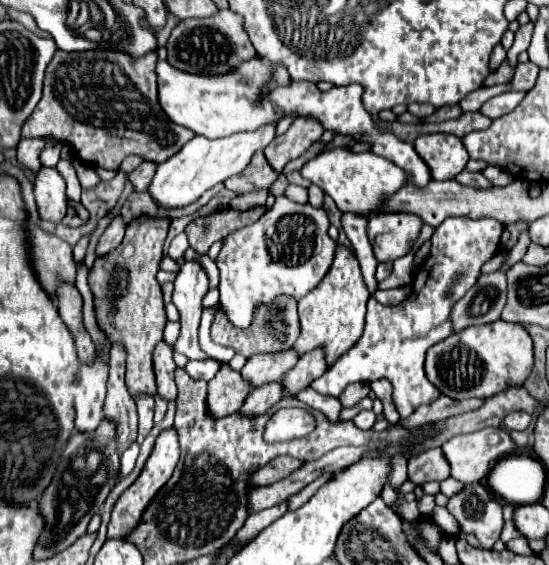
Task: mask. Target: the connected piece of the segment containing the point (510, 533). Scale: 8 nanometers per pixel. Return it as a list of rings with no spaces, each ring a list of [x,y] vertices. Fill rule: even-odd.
[[[512,518],[504,522],[504,532],[502,532],[502,542],[510,542],[510,540],[516,540],[516,538],[524,538],[524,534],[514,526]]]

